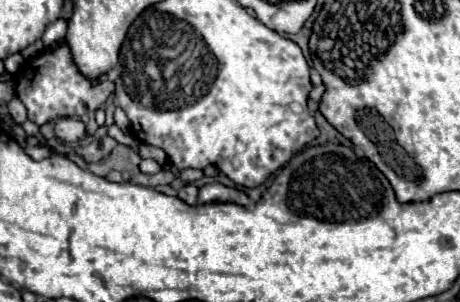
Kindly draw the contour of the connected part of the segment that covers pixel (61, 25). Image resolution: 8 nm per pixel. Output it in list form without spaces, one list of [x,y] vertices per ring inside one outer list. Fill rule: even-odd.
[[[62,18],[48,25],[42,36],[44,46],[49,48],[55,44],[62,43],[64,41],[67,28],[68,21]]]

